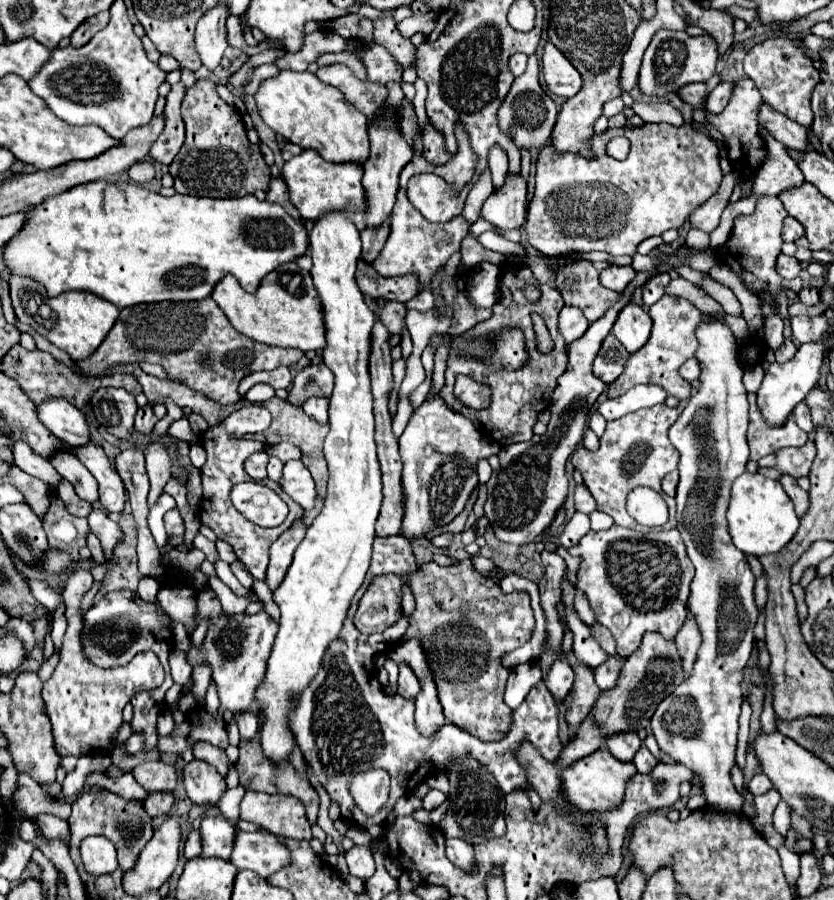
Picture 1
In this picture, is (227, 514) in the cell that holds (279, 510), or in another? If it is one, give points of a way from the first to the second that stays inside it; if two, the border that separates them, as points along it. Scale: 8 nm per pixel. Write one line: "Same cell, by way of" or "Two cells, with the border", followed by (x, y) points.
Two cells, with the border (235, 486), (231, 490), (231, 500), (235, 508), (245, 518), (262, 527), (280, 526), (285, 522), (289, 508), (275, 491), (264, 484)

